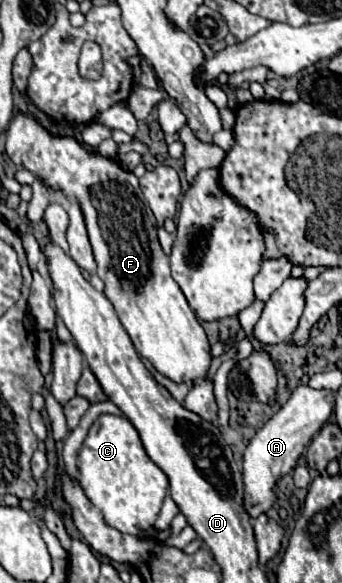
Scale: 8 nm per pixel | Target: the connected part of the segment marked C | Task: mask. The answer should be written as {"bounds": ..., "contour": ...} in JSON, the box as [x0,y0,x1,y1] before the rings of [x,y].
{"bounds":[79,415,169,535],"contour":[[[101,415],[91,425],[79,449],[79,481],[93,505],[101,509],[107,525],[131,535],[153,527],[169,491],[167,475],[149,459],[133,423],[115,415]]]}

